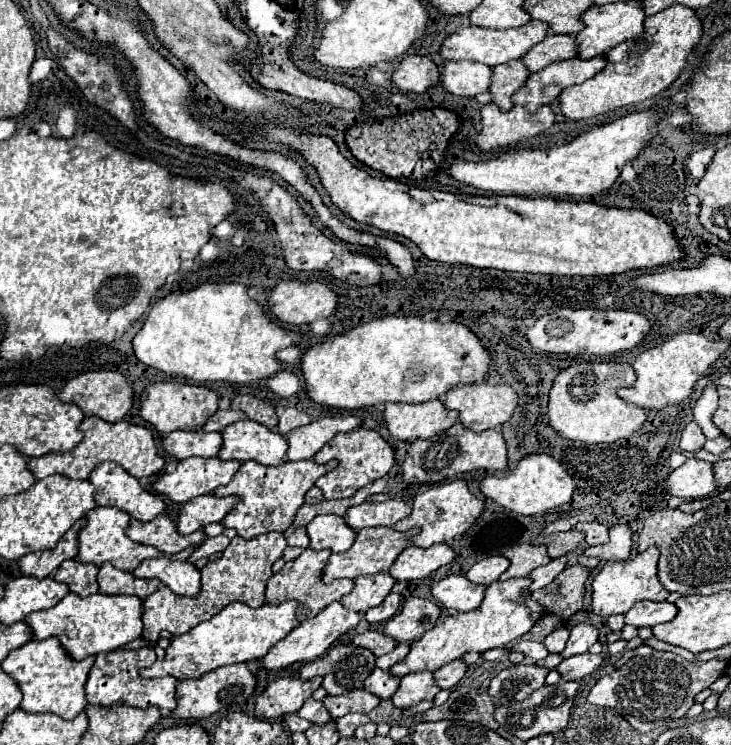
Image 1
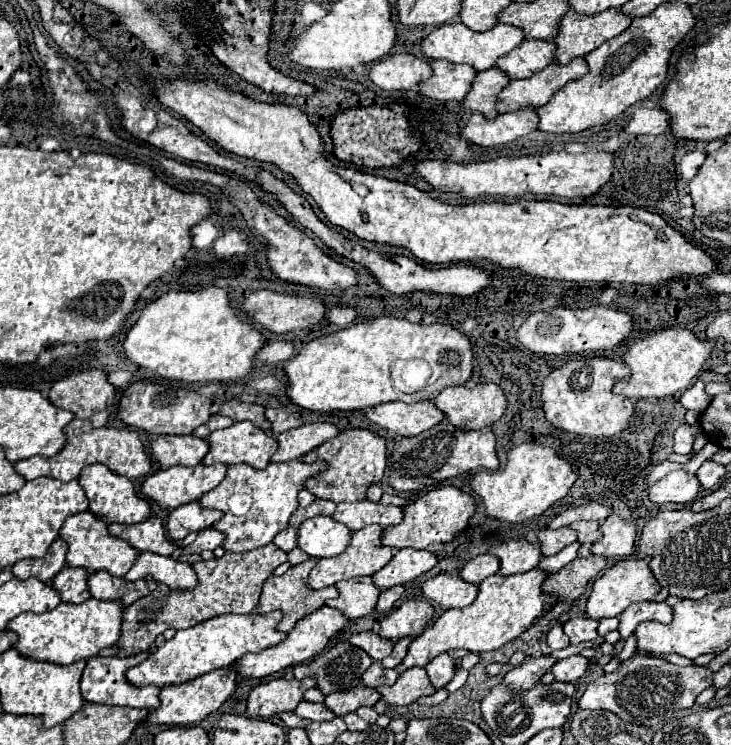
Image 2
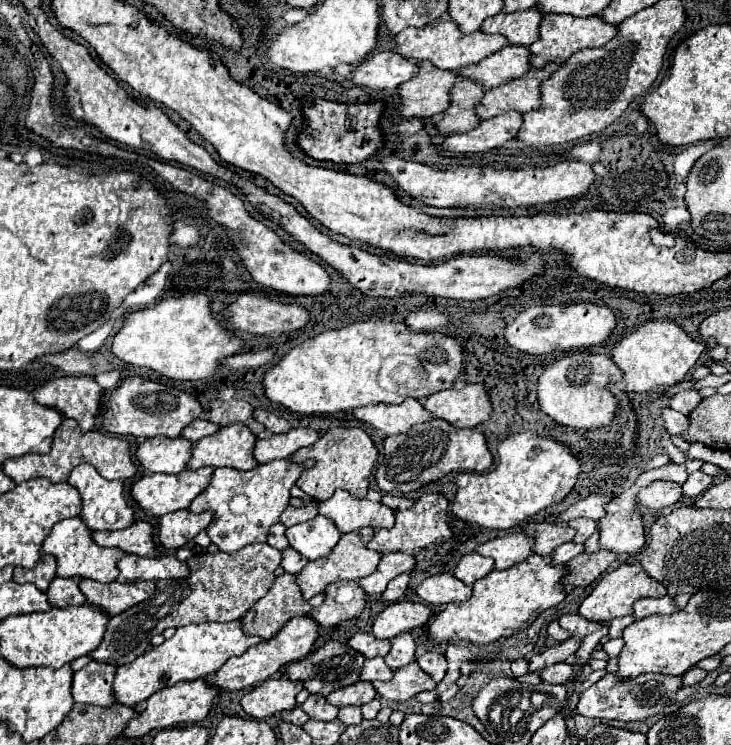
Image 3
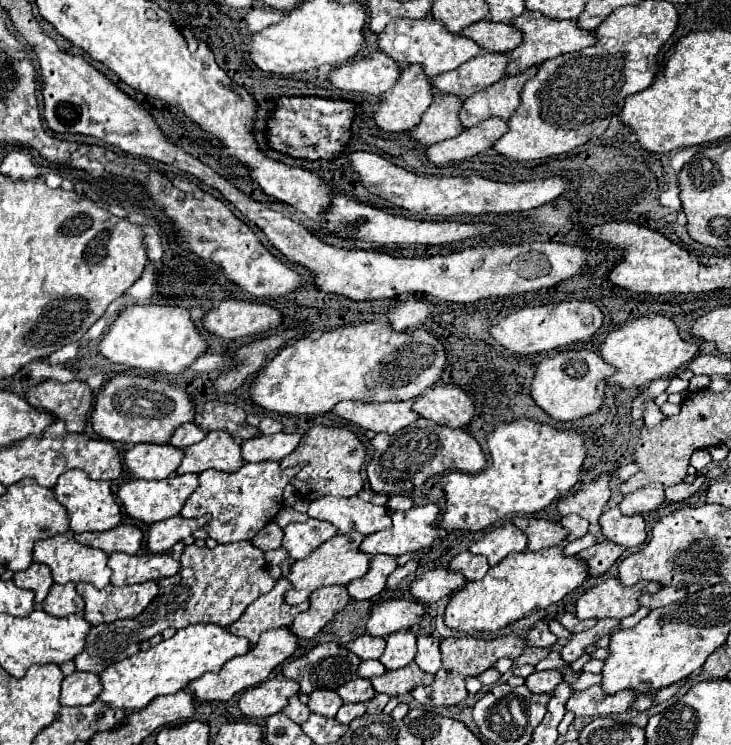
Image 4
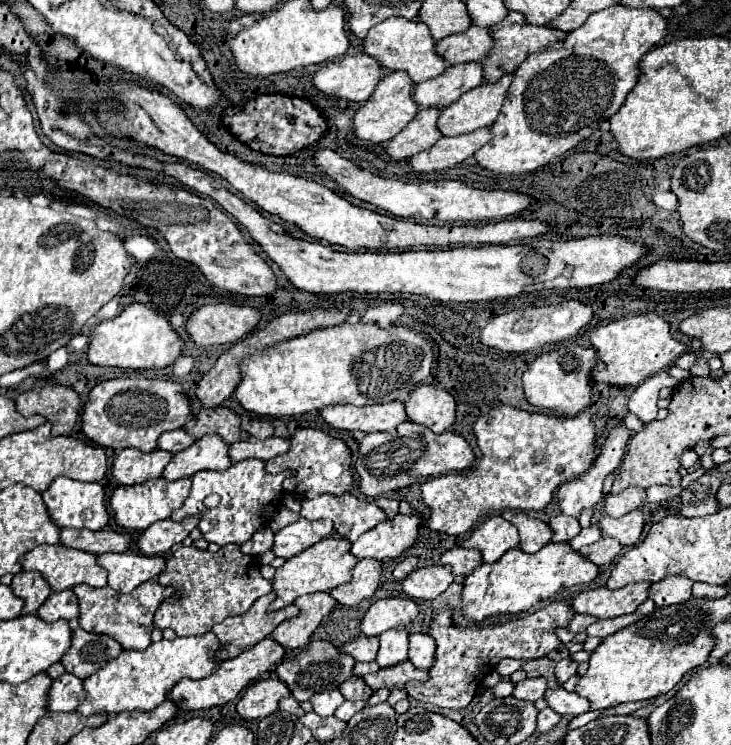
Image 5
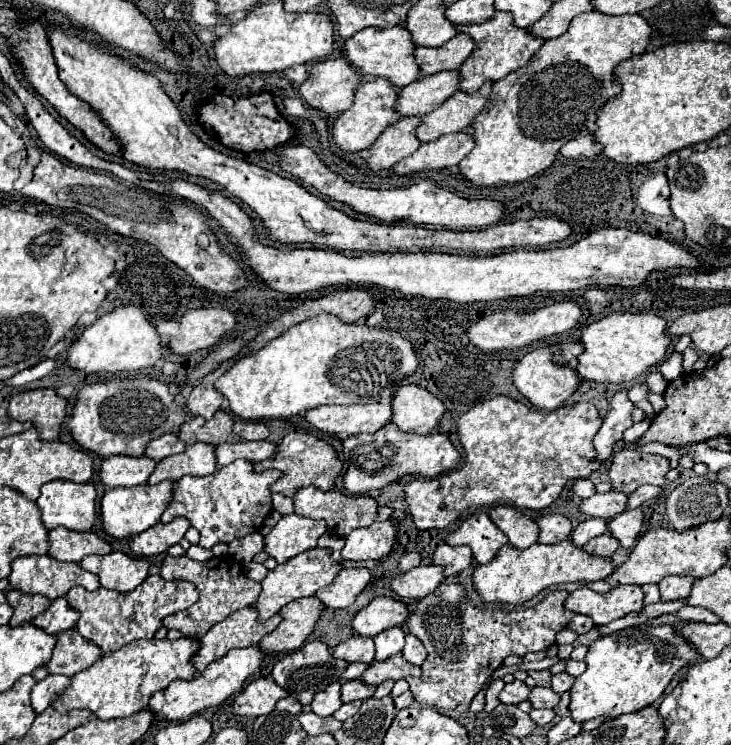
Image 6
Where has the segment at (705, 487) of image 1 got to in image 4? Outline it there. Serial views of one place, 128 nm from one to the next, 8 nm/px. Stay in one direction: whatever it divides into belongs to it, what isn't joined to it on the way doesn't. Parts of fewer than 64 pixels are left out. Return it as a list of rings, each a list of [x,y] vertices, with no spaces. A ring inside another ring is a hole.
[[[648,484],[642,486],[630,494],[626,494],[618,508],[620,512],[628,514],[642,514],[642,512],[650,512],[656,510],[660,504],[664,502],[664,486],[662,484]]]

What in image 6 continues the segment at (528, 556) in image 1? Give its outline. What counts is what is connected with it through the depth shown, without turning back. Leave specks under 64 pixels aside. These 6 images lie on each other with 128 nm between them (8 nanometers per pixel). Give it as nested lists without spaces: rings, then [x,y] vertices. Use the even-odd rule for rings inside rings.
[[[472,514],[460,520],[444,538],[450,546],[470,546],[476,564],[488,564],[508,538],[494,526],[488,514]]]

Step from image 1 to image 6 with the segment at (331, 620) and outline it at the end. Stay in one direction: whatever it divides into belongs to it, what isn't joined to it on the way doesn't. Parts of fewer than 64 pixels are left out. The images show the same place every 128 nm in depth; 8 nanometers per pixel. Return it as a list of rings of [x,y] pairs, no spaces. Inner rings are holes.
[[[250,646],[244,650],[242,648],[232,650],[224,658],[212,662],[204,672],[196,674],[194,680],[176,680],[176,682],[168,684],[166,690],[156,692],[148,702],[150,712],[154,712],[154,720],[178,720],[178,722],[182,722],[202,708],[222,704],[226,698],[230,698],[232,694],[242,690],[244,680],[260,668],[262,658],[264,658],[264,652],[260,652],[258,646]]]

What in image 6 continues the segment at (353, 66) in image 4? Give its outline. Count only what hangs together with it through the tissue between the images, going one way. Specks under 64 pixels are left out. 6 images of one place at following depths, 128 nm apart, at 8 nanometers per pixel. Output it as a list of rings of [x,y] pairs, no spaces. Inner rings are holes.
[[[336,58],[312,64],[306,82],[298,90],[312,108],[336,116],[352,106],[352,96],[360,82],[362,76],[344,58]]]

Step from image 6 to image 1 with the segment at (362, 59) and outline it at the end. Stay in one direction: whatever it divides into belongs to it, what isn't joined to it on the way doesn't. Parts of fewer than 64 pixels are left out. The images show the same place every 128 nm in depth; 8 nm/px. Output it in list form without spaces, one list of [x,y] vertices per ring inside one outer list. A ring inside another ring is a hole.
[[[530,20],[528,24],[520,28],[508,28],[508,30],[486,30],[480,26],[466,26],[466,28],[458,28],[456,32],[444,38],[440,46],[440,56],[444,60],[474,60],[488,66],[496,66],[496,64],[504,64],[508,60],[524,56],[528,48],[544,40],[546,32],[548,32],[548,26],[536,20]]]

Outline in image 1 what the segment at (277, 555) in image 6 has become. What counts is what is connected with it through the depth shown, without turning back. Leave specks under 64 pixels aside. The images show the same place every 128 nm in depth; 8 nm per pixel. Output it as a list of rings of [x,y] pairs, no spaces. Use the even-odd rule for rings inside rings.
[[[334,514],[312,518],[306,524],[306,534],[310,538],[308,548],[330,550],[334,554],[350,550],[356,536],[356,532],[350,526],[346,526],[346,522],[340,516]]]

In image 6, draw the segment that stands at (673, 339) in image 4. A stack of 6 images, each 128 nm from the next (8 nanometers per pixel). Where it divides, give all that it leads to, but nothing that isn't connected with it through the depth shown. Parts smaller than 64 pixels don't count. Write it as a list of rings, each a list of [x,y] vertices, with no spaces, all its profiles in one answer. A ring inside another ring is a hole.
[[[650,312],[608,314],[582,328],[584,352],[578,356],[576,372],[584,380],[628,384],[638,376],[642,376],[650,366],[656,366],[666,358],[670,338],[664,332],[666,332],[666,320]]]

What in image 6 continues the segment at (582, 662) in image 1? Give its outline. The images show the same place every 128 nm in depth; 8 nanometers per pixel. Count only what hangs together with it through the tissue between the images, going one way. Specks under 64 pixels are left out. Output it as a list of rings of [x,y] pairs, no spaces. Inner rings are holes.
[[[514,680],[514,682],[510,682],[510,684],[506,684],[506,686],[502,688],[502,692],[498,694],[498,700],[500,700],[502,704],[518,704],[518,702],[526,700],[528,694],[530,694],[530,688],[528,688],[524,682]]]

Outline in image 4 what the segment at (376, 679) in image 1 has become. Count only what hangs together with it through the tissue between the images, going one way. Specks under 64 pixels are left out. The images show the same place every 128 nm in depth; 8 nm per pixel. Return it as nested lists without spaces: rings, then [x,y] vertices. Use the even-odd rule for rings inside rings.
[[[364,660],[358,668],[360,678],[372,678],[372,676],[382,676],[386,668],[380,664],[380,660]]]

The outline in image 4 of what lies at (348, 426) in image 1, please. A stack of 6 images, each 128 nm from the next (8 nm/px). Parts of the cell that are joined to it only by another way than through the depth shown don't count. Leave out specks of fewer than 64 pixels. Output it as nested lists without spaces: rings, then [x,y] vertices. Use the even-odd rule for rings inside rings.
[[[272,434],[258,436],[242,442],[242,460],[244,462],[260,462],[260,460],[282,460],[300,444],[300,434]]]

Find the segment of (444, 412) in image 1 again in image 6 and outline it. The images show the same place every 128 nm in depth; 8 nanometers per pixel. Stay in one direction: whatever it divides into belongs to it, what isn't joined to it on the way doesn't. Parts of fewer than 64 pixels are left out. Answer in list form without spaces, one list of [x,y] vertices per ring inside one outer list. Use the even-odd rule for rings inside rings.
[[[390,404],[358,406],[318,406],[306,412],[306,422],[330,434],[364,434],[376,432],[390,422]]]

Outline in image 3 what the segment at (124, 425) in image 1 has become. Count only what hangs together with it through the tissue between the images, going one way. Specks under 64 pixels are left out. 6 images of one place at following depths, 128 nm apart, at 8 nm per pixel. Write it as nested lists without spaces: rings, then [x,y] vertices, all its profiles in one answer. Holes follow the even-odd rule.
[[[64,418],[64,422],[56,428],[54,432],[54,440],[52,440],[52,448],[48,454],[24,454],[20,458],[12,458],[12,460],[6,460],[2,464],[2,470],[8,472],[8,476],[20,484],[22,480],[30,480],[30,478],[38,478],[38,476],[44,476],[48,478],[50,482],[66,482],[70,470],[78,464],[92,464],[98,474],[106,480],[128,480],[136,474],[136,464],[132,462],[132,456],[130,456],[130,450],[128,450],[128,442],[120,436],[108,436],[104,432],[82,432],[76,424],[76,420],[70,420],[70,418]]]

